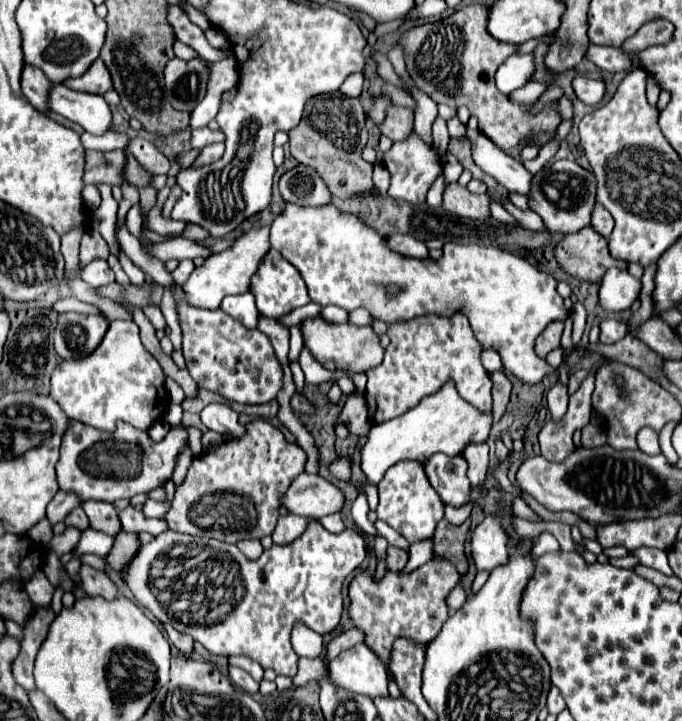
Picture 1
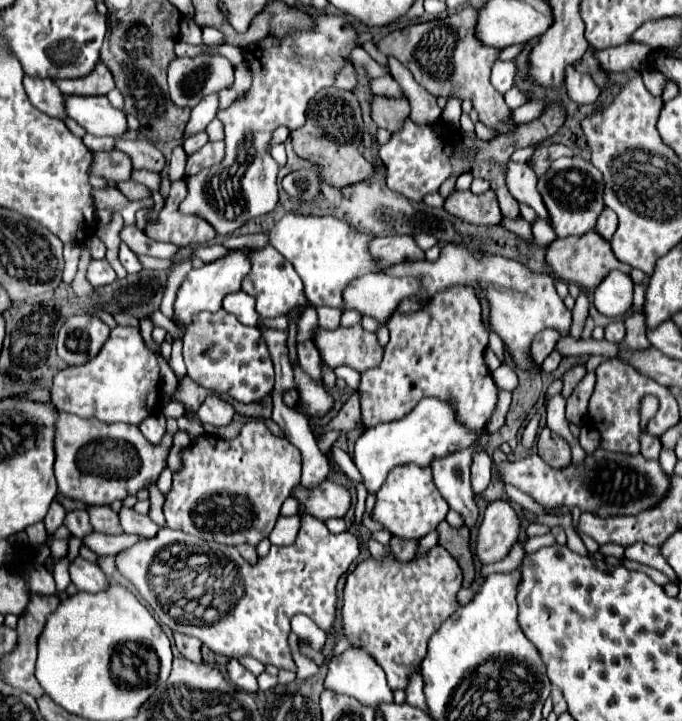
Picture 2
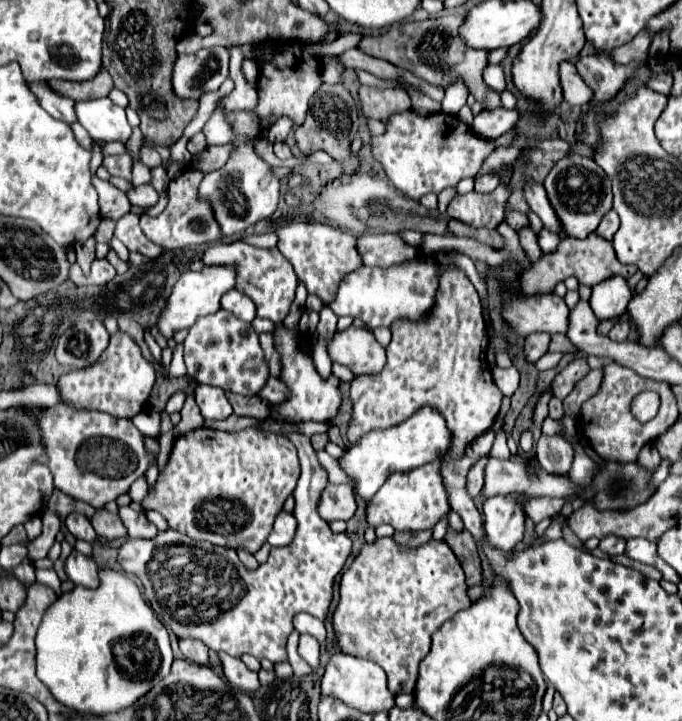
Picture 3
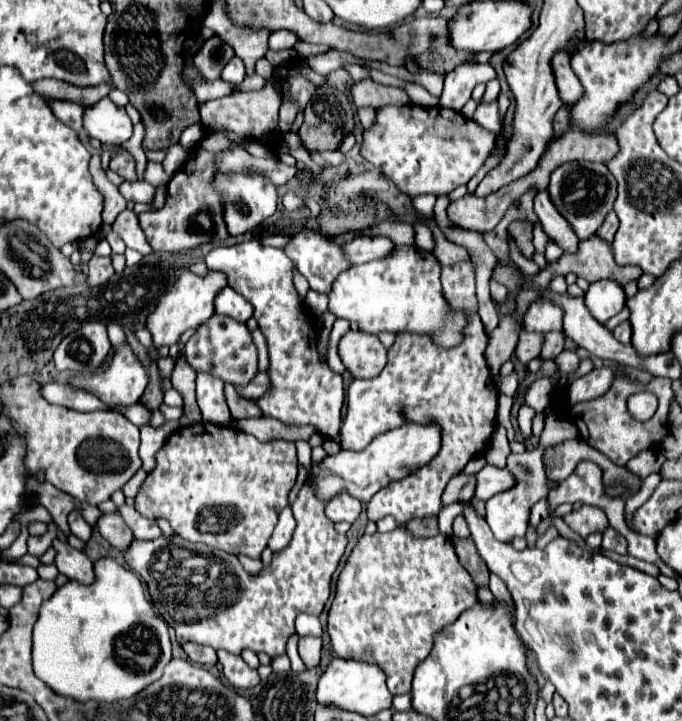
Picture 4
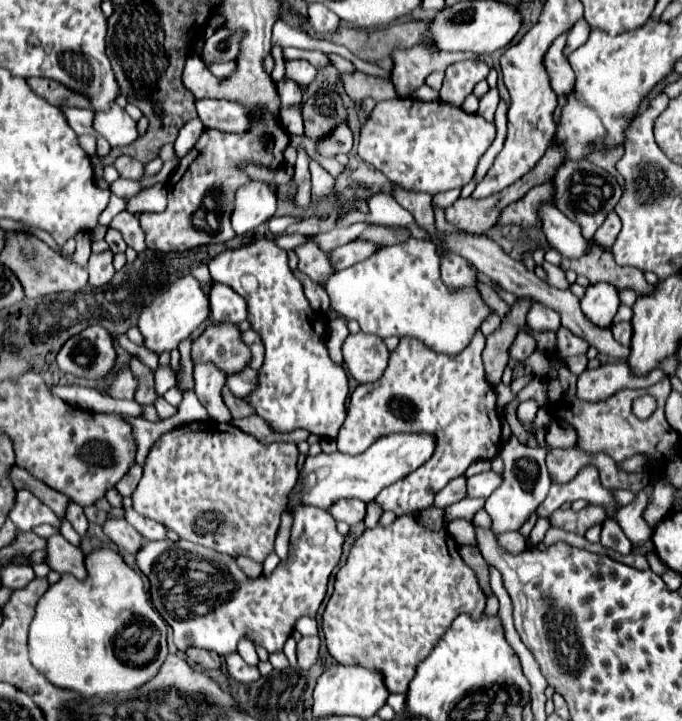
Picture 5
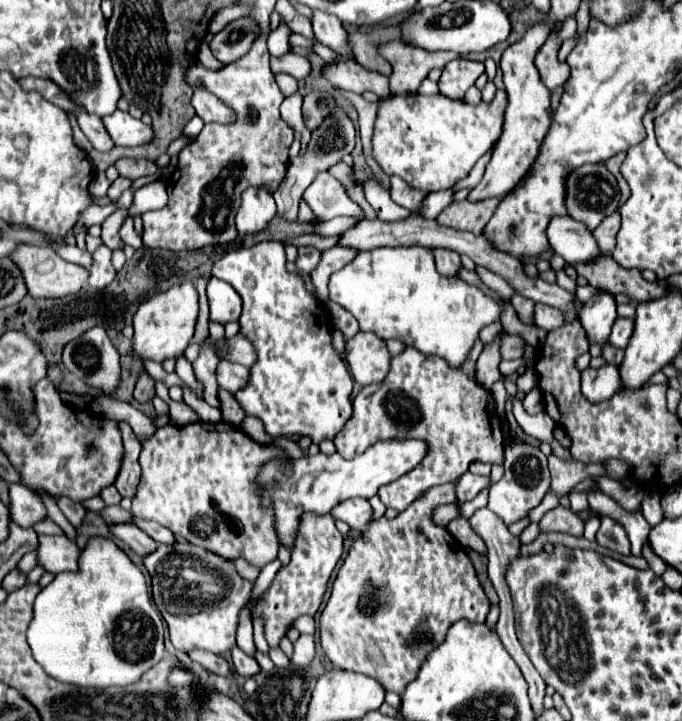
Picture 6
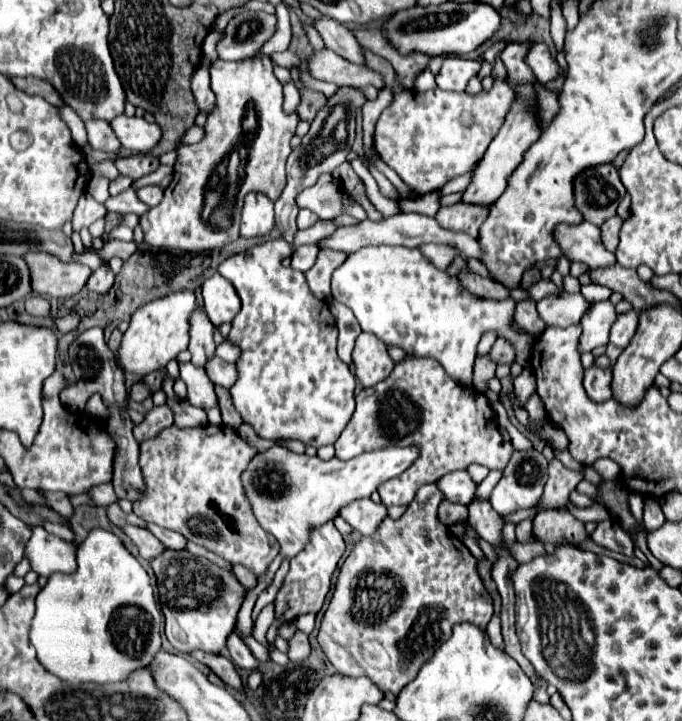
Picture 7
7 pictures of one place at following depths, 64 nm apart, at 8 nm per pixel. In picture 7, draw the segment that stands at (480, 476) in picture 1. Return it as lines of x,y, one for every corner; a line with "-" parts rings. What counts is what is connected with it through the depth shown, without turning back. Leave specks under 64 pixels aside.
434,484
422,486
400,520
386,518
376,534
364,536
354,546
340,568
334,596
320,624
318,642
336,670
350,678
368,676
384,694
398,694
414,680
428,658
452,636
456,624
470,622
480,630
486,630
494,614
492,598
478,574
476,558
448,526
436,518
440,502
440,490

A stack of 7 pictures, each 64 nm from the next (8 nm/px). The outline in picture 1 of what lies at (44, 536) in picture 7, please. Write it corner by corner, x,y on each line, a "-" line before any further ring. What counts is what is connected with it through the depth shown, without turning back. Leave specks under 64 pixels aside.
88,564
80,566
80,588
88,594
88,596
104,596
104,598
114,598
118,594
116,584
102,572
96,570

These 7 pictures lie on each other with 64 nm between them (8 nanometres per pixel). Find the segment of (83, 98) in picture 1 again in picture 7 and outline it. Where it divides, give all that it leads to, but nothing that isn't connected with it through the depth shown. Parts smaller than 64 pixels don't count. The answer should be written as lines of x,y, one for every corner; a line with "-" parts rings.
118,116
116,120
110,122
112,130
120,138
122,146
138,152
138,154
148,154
162,138
162,128
156,122
146,122
144,118
136,116

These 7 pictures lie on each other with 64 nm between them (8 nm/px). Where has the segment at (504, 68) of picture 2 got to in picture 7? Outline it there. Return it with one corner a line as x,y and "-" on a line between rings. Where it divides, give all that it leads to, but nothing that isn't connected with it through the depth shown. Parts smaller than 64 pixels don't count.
446,58
440,72
436,74
436,84
442,90
464,92
468,80
478,74
480,62
464,60
464,58

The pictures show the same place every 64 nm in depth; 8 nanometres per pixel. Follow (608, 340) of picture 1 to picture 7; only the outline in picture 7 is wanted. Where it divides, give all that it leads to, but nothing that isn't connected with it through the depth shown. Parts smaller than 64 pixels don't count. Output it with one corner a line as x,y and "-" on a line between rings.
634,310
618,314
618,318
610,330
610,342
618,348
624,348
636,334
636,328
638,328
638,314

